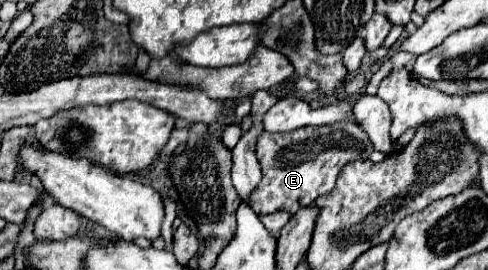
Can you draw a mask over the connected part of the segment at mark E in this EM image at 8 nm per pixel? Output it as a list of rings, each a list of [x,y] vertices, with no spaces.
[[[347,121],[345,125],[325,125],[323,129],[299,129],[297,133],[261,133],[255,145],[255,155],[263,169],[261,183],[251,193],[251,209],[255,213],[275,213],[277,209],[285,209],[289,213],[297,213],[301,207],[311,205],[317,197],[329,193],[335,185],[337,173],[341,173],[341,165],[347,165],[355,159],[369,159],[373,153],[373,145],[361,125],[353,125]]]

